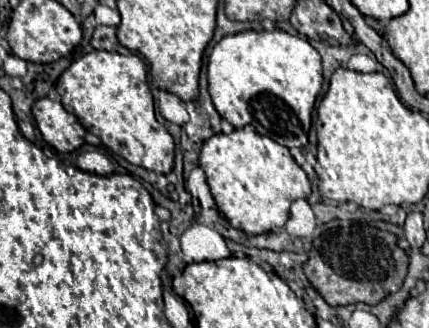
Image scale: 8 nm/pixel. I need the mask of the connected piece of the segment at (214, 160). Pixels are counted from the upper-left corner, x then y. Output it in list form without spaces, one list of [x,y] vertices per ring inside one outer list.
[[[252,125],[234,129],[230,135],[218,133],[206,139],[200,151],[200,167],[206,173],[220,213],[232,227],[252,235],[282,229],[292,201],[310,195],[310,181],[290,151],[270,137],[258,135]]]

